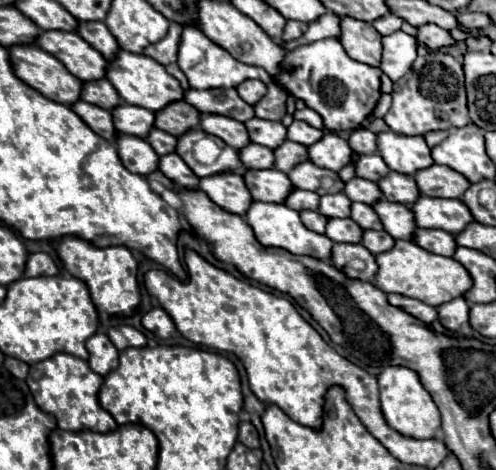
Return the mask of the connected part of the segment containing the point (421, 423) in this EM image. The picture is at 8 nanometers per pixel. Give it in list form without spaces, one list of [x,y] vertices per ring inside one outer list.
[[[388,366],[378,376],[380,384],[380,408],[386,422],[400,434],[410,438],[432,438],[440,428],[440,412],[432,402],[432,396],[422,386],[420,376],[406,366]]]

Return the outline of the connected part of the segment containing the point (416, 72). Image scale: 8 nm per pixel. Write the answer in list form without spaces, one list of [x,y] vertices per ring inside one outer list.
[[[430,52],[428,56],[418,56],[412,70],[394,84],[392,106],[384,116],[386,124],[406,136],[424,134],[430,130],[450,130],[470,124],[466,92],[464,92],[464,72],[462,64],[448,54]]]

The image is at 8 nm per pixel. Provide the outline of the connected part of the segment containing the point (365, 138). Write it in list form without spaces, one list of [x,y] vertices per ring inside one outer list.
[[[360,128],[356,130],[350,140],[348,140],[350,148],[356,150],[358,154],[378,154],[378,138],[374,132],[366,130],[366,128]]]

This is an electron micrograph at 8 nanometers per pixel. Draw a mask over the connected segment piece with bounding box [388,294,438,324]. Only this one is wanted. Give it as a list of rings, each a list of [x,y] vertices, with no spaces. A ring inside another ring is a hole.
[[[388,294],[388,302],[392,306],[398,306],[398,308],[406,310],[408,314],[422,320],[424,324],[432,324],[438,318],[438,312],[436,312],[434,306],[428,306],[420,300],[414,300],[414,298],[408,298],[408,296],[402,296],[402,294]]]

